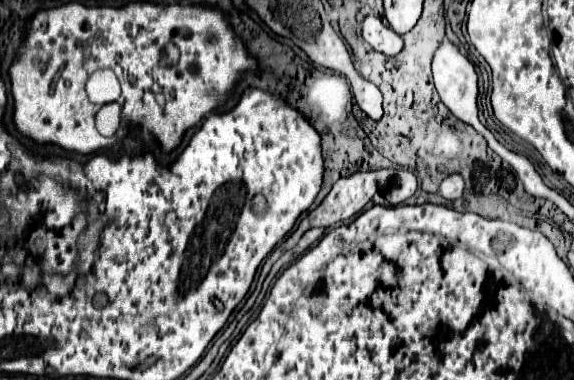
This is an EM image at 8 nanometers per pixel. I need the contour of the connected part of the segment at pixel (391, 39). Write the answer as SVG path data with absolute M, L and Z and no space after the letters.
M367 16L363 20L363 38L371 44L373 50L391 58L397 56L403 48L403 38L385 26L377 16Z

